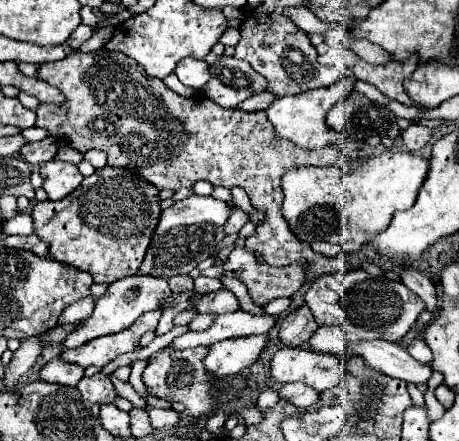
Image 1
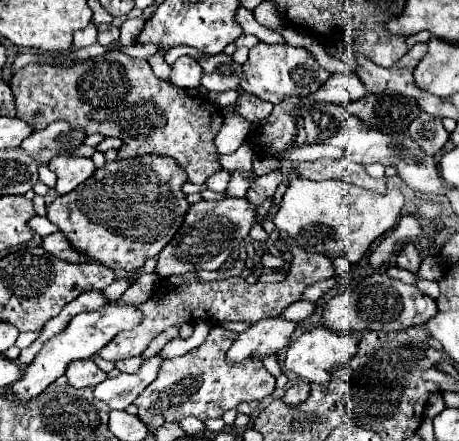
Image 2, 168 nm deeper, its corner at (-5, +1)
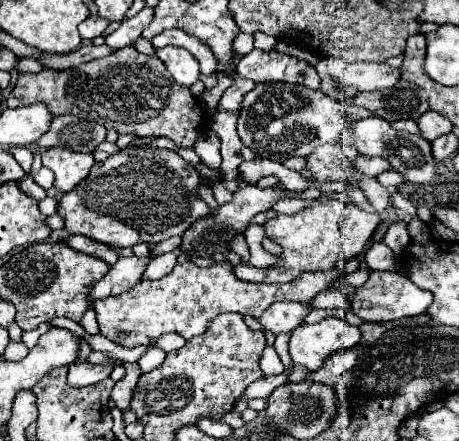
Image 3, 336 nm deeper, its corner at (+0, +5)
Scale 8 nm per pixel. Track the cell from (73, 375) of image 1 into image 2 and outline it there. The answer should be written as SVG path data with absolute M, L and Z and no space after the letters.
M90 358L82 360L82 362L70 362L70 366L66 368L66 378L74 388L94 388L96 384L100 384L106 378L106 372L102 372Z

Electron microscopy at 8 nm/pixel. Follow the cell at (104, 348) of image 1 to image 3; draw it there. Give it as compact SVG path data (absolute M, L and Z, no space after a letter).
M227 260L215 262L207 268L183 262L177 264L169 276L155 282L139 280L125 294L93 302L93 308L97 314L100 334L125 348L133 348L133 346L149 346L153 340L169 332L177 332L185 340L191 340L203 334L207 322L211 322L215 316L223 312L249 314L257 320L273 302L279 300L309 302L319 292L337 288L341 280L343 280L343 294L347 298L353 296L355 288L345 282L345 272L341 268L331 268L323 272L305 272L289 284L249 284L233 276L233 266Z

